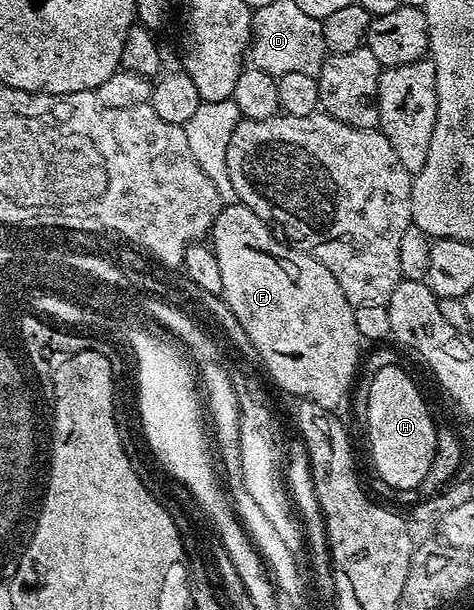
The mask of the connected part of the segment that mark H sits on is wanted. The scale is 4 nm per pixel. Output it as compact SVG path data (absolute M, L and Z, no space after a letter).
M388 364L373 374L368 384L368 448L386 487L400 492L419 489L434 458L437 427L419 386L402 369Z

